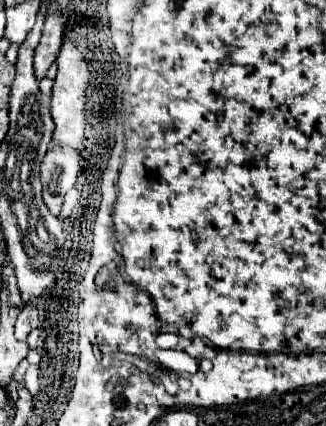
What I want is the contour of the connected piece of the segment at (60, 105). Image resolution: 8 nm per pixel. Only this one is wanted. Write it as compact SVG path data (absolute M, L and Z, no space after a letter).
M69 37L63 39L63 47L57 57L57 67L59 71L53 85L53 97L51 97L51 115L55 121L53 141L79 147L81 145L81 107L85 105L85 97L87 97L85 91L91 83L91 69L85 55L77 49L77 45Z

